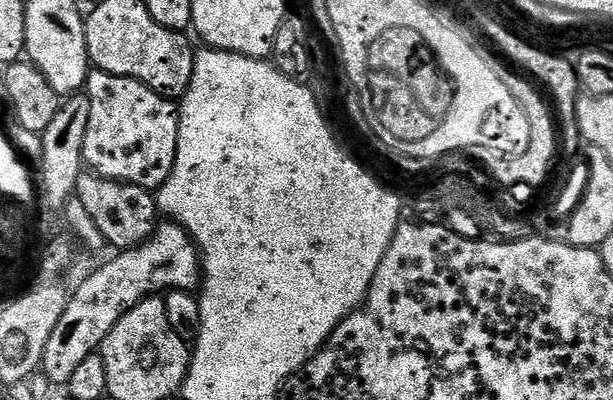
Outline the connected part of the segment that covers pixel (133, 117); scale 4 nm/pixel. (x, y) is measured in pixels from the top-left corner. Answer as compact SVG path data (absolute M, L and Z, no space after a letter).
M91 71L85 96L89 99L89 131L83 160L92 174L158 191L169 179L179 146L179 110L174 100L154 93L131 77Z

